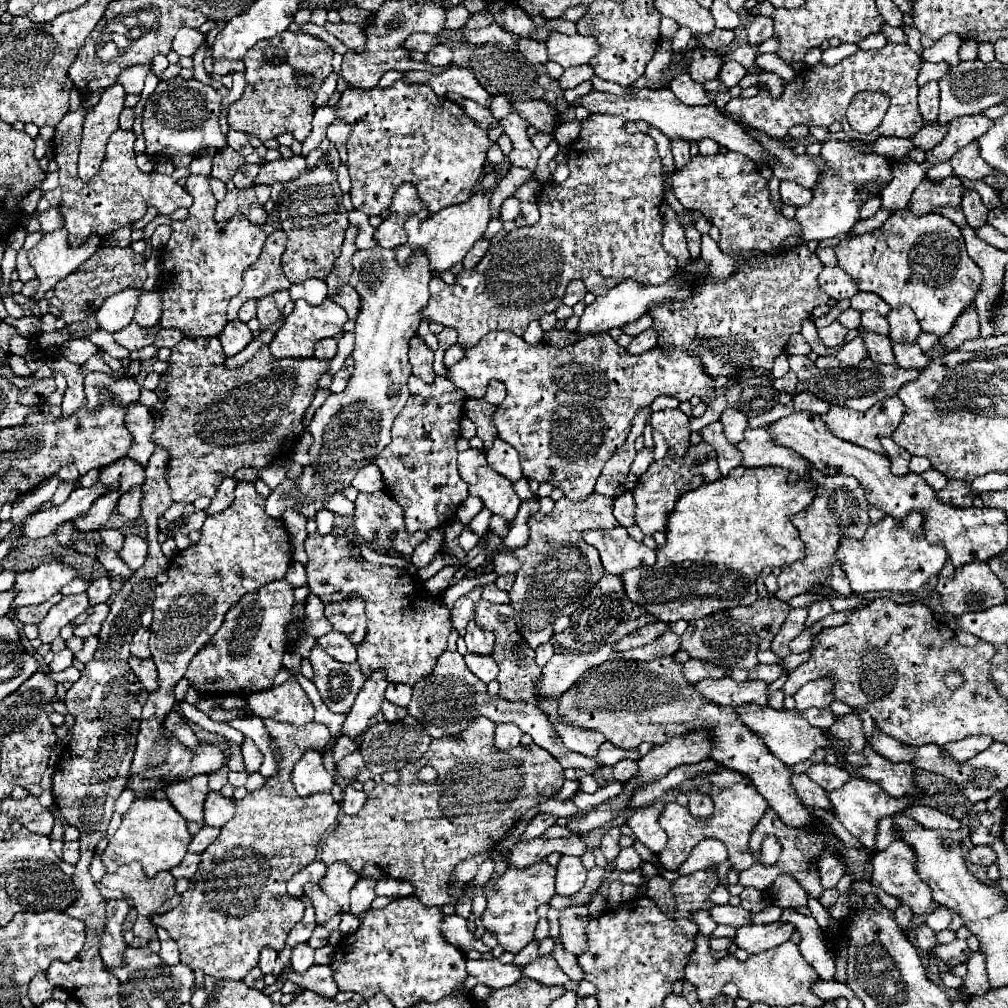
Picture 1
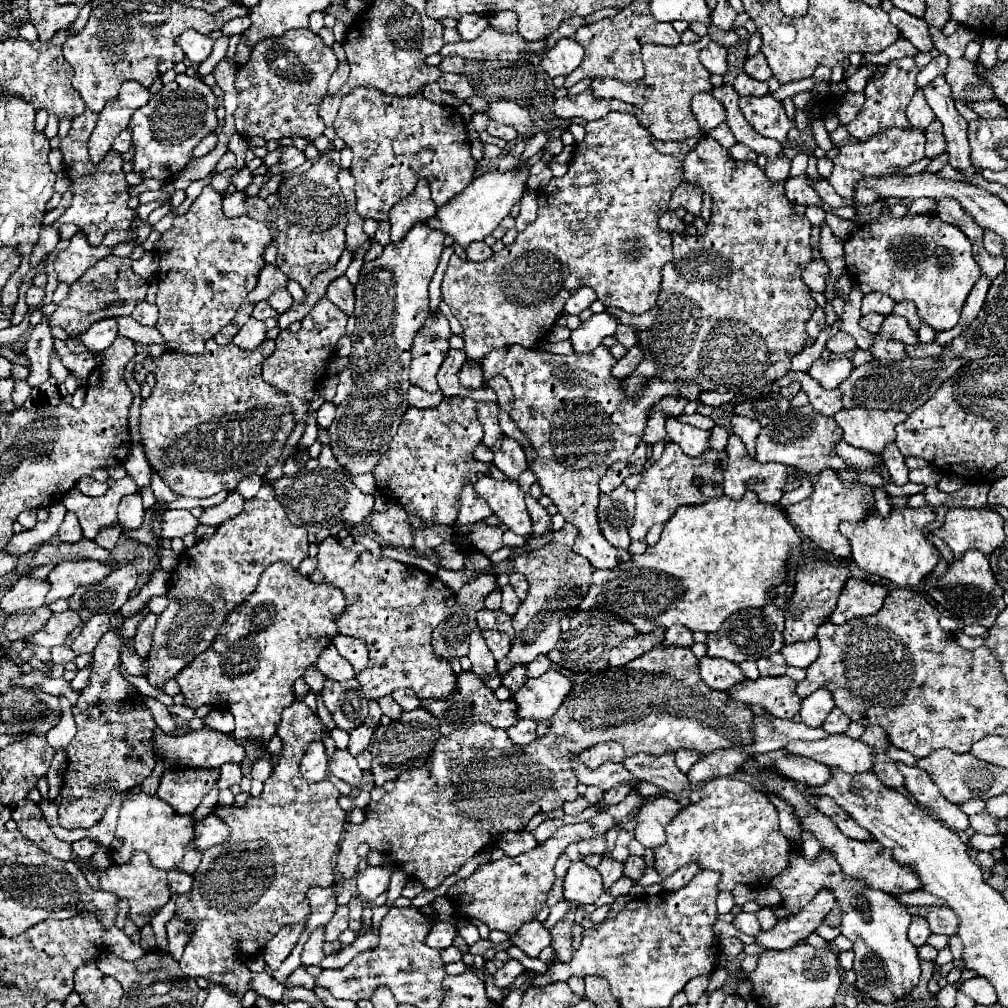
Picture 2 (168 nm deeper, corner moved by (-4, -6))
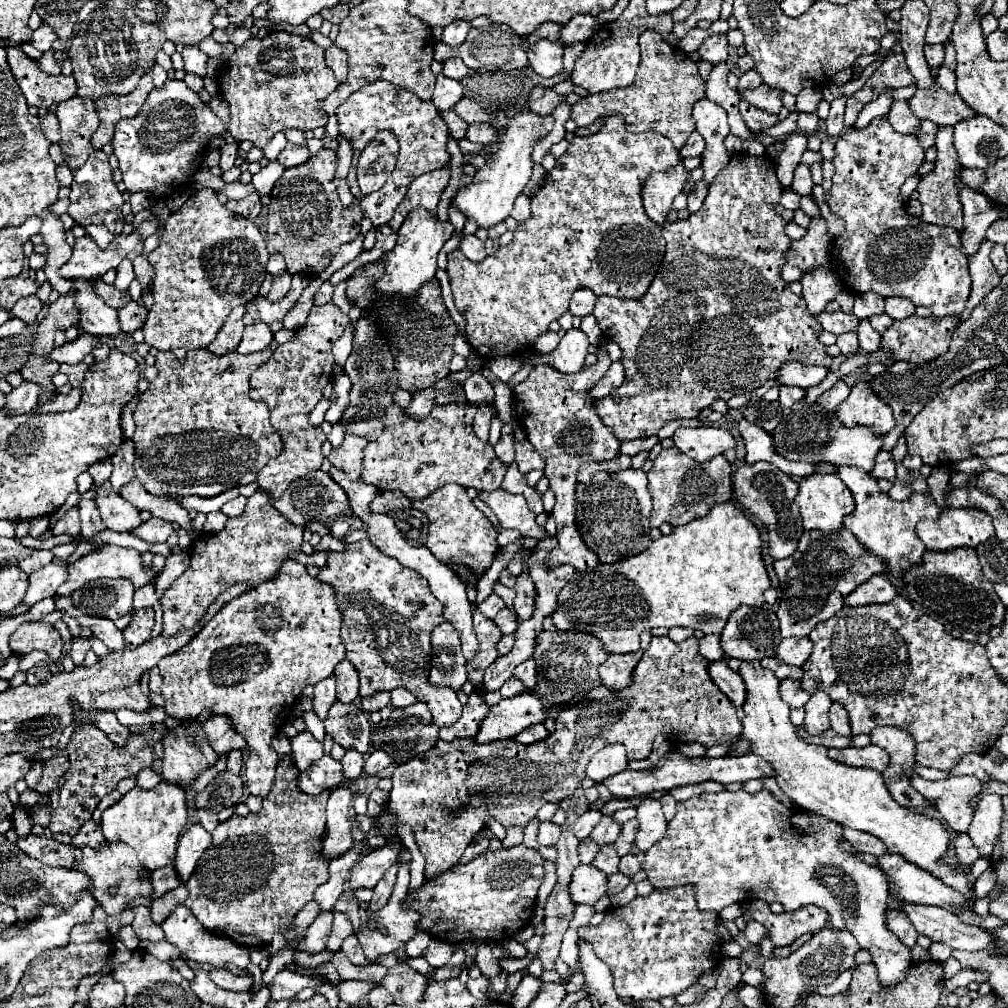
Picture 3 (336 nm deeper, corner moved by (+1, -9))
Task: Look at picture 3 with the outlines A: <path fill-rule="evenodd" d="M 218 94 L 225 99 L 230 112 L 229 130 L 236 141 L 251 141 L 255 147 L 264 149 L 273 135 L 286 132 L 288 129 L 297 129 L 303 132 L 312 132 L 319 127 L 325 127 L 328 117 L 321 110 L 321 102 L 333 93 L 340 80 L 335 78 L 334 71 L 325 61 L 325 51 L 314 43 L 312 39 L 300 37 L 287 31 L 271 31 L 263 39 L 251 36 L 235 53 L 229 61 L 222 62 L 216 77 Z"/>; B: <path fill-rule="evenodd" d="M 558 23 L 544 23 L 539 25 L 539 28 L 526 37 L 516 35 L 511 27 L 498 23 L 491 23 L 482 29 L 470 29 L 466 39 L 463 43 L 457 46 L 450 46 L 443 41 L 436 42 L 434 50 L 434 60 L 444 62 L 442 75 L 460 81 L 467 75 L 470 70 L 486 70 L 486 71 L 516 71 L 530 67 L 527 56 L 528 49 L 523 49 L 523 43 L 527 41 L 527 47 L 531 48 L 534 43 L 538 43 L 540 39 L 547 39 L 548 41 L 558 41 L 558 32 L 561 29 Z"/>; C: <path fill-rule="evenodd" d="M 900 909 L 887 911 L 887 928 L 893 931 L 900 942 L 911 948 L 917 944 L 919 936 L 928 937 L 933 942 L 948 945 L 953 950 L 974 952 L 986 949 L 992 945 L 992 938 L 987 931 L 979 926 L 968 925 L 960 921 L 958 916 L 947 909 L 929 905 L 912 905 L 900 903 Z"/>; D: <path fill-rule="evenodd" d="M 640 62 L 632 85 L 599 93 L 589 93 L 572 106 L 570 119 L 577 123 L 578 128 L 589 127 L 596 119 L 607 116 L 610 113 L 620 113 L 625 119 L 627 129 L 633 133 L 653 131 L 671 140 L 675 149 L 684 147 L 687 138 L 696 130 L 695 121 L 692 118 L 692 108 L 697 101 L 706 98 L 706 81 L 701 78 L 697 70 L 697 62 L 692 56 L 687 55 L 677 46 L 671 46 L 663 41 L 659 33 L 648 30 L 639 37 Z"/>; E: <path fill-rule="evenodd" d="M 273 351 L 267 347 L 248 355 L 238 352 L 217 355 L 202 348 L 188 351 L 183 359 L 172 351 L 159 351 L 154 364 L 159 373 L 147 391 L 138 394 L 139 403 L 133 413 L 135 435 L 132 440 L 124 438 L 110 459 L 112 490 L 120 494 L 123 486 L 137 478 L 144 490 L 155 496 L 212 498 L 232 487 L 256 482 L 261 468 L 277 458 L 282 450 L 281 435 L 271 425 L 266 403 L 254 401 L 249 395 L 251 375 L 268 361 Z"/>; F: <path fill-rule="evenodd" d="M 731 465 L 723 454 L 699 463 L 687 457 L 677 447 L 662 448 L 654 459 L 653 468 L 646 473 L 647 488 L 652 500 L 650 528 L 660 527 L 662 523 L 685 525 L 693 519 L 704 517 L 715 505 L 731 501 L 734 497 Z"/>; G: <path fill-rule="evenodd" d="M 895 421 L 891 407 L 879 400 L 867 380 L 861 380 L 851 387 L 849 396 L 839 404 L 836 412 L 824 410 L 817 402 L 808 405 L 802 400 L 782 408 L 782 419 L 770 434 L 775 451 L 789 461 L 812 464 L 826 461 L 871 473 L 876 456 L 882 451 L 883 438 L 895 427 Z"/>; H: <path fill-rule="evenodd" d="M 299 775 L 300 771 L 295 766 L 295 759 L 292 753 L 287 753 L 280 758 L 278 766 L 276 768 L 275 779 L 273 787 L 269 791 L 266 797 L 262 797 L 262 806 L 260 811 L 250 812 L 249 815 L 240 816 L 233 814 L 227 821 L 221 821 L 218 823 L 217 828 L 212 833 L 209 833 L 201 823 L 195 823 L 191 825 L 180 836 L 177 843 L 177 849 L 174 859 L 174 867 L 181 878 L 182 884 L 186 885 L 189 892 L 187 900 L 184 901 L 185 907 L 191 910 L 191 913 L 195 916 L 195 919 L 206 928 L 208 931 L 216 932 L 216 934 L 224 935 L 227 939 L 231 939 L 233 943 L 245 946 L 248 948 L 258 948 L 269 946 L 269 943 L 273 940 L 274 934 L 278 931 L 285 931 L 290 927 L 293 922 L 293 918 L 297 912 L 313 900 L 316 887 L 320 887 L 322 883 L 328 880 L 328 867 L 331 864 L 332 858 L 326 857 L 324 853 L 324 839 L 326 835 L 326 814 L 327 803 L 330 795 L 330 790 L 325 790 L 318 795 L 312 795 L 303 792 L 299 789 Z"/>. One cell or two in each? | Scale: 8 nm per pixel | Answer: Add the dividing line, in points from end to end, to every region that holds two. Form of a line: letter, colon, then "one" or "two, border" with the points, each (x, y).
A: one
B: two, border (444, 62), (449, 57), (458, 57), (470, 69)
C: two, border (899, 909), (906, 914), (919, 935)
D: one
E: two, border (131, 440), (135, 455), (133, 466), (136, 477)
F: one
G: two, border (835, 412), (836, 418), (846, 426), (866, 426), (878, 435), (883, 436)
H: two, border (211, 833), (210, 845), (200, 855), (194, 869), (184, 883)

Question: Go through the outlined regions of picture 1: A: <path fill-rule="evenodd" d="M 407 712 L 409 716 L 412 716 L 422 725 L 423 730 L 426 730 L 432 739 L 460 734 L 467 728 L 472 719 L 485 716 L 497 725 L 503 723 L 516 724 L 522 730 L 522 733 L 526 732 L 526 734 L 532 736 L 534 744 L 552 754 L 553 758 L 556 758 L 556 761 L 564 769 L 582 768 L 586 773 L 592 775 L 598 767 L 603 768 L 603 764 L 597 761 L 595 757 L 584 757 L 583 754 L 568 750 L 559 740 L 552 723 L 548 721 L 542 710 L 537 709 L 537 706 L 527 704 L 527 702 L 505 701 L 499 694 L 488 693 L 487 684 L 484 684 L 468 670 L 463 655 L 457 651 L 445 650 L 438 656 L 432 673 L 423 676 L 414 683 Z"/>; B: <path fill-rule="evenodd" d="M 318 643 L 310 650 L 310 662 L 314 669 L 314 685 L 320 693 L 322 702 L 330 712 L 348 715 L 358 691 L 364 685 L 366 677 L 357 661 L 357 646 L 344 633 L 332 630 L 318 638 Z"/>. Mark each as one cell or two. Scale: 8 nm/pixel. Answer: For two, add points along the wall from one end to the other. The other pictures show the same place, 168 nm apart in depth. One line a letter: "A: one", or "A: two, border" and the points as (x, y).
A: one
B: two, border (319, 642), (336, 660), (345, 663), (356, 661)

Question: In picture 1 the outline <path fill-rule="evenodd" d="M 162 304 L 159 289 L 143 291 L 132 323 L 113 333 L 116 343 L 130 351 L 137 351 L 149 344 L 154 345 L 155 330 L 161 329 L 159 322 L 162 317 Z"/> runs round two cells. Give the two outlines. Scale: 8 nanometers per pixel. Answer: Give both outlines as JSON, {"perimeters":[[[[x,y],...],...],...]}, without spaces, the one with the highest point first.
{"perimeters":[[[[159,289],[152,290],[152,292],[143,291],[133,321],[141,327],[154,330],[162,317],[162,304],[162,295],[160,295]]],[[[132,321],[123,330],[114,332],[113,336],[116,343],[120,344],[120,346],[124,346],[130,351],[137,351],[145,346],[149,346],[149,344],[154,345],[156,340],[155,330],[157,329],[161,329],[161,326],[156,325],[154,330],[149,330]]]]}

